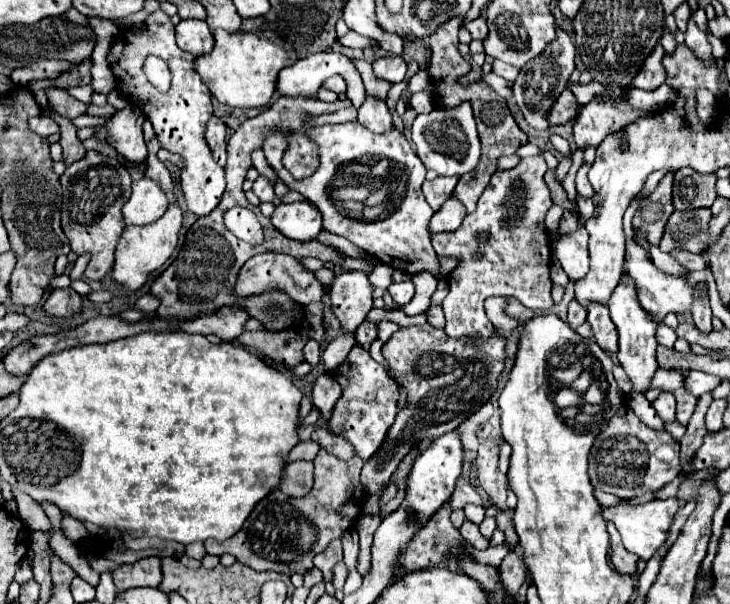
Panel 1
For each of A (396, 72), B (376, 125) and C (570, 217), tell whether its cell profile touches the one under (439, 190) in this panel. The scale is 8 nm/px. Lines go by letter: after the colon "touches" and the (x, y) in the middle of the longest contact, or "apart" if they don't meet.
A: apart
B: apart
C: apart

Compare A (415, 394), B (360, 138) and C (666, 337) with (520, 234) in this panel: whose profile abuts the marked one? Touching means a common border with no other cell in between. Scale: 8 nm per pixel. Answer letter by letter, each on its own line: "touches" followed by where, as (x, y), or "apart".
A: touches (468, 335)
B: touches (433, 246)
C: apart

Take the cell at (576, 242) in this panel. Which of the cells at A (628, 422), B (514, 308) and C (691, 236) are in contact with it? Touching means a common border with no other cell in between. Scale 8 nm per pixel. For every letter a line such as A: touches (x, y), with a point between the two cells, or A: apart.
A: apart
B: apart
C: apart

